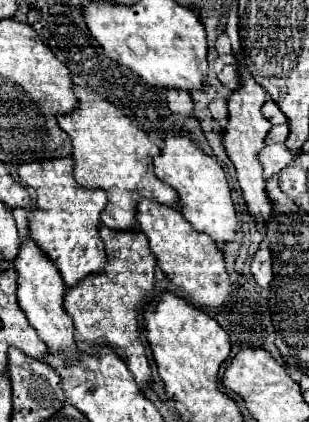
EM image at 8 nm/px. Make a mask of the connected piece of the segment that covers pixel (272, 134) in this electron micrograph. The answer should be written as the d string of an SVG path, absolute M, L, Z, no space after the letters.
M282 124L282 126L272 126L268 136L266 136L266 144L274 144L274 142L284 142L288 136L288 126Z

